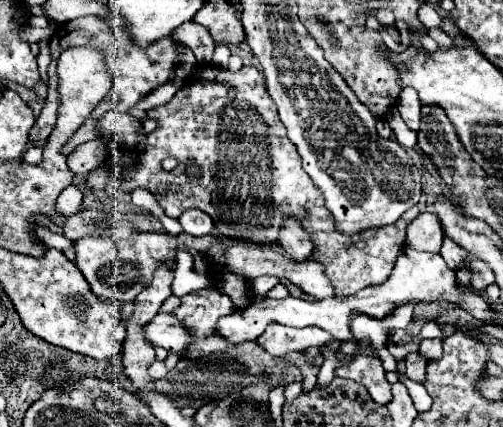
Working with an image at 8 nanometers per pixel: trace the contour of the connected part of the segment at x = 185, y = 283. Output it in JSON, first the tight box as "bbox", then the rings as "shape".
{"bbox":[172,250,212,296],"shape":[[[184,250],[178,252],[178,268],[176,268],[176,278],[172,283],[174,296],[184,296],[184,294],[209,287],[212,283],[210,278],[200,276],[192,268],[194,268],[192,254],[186,254]]]}

